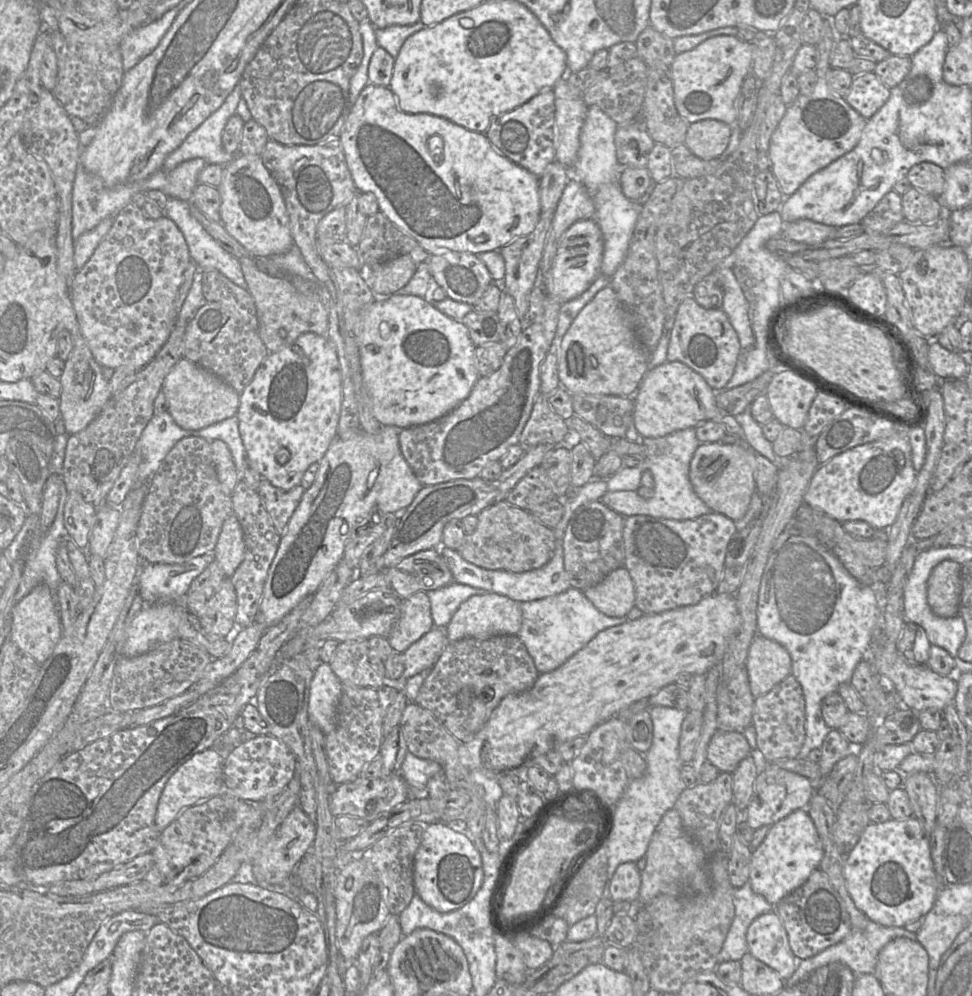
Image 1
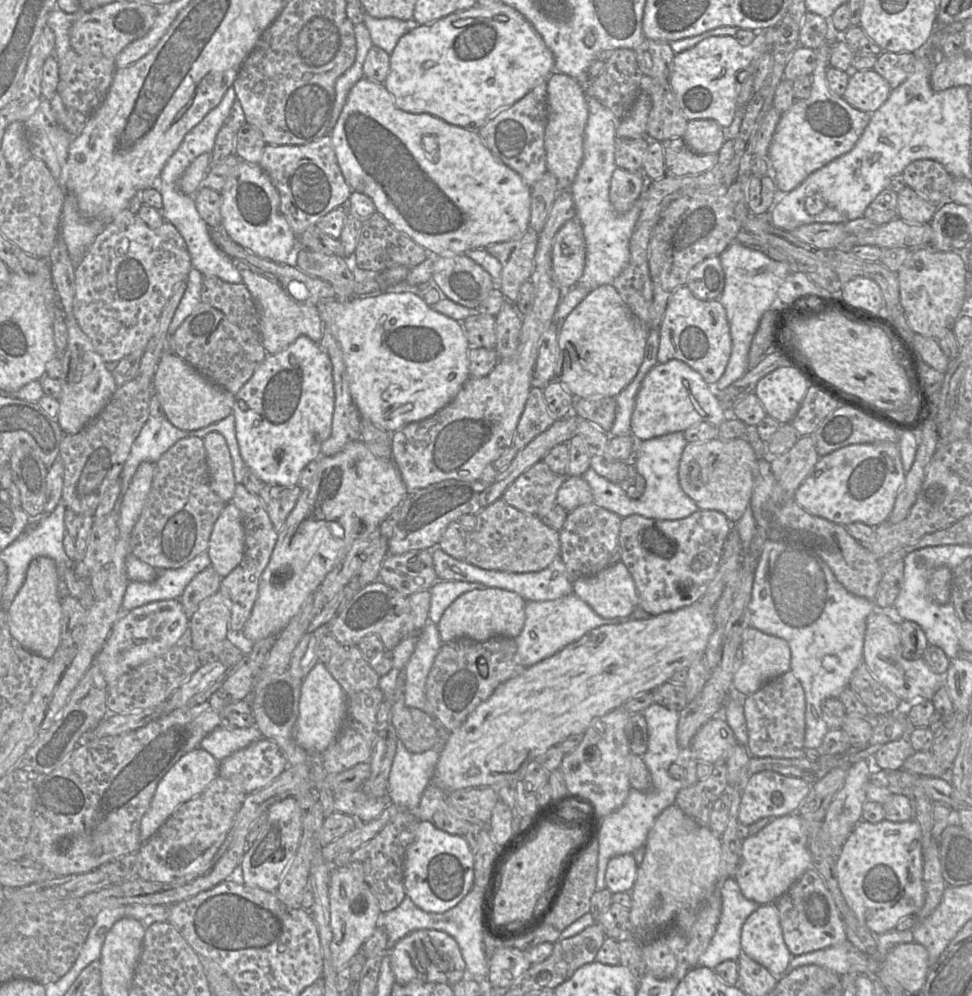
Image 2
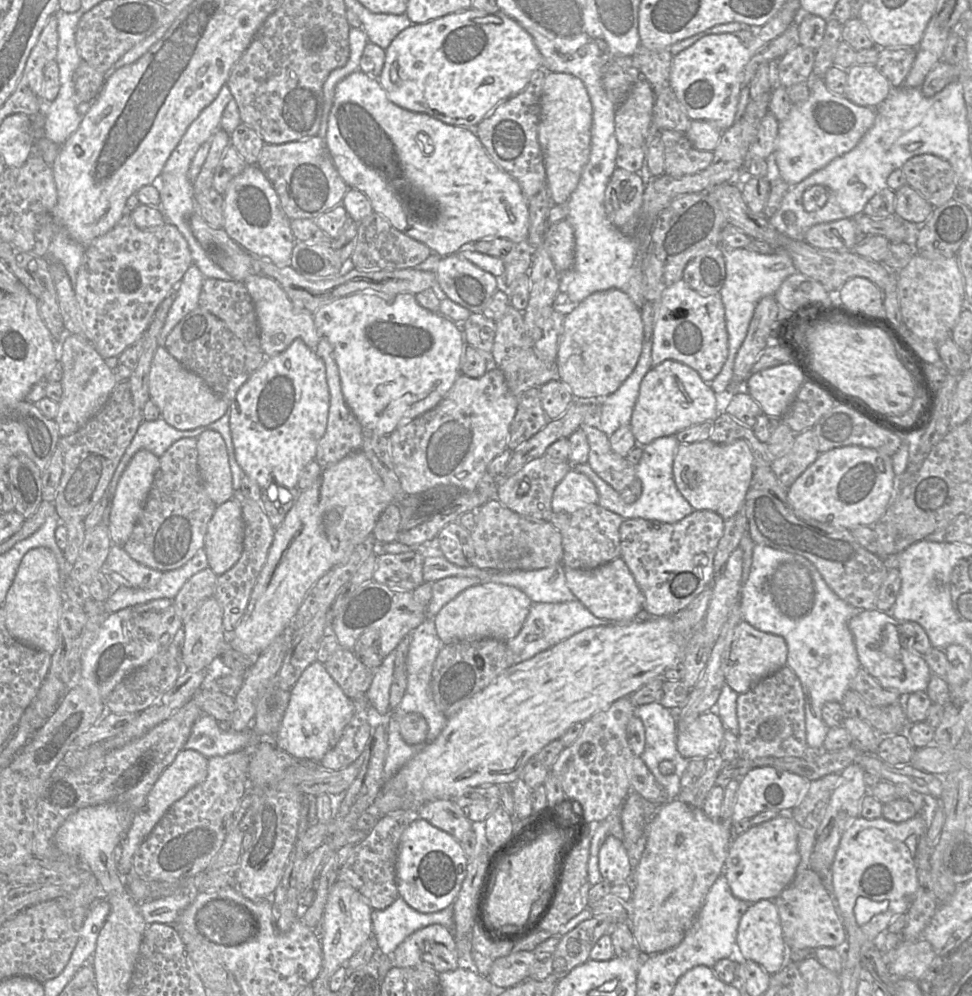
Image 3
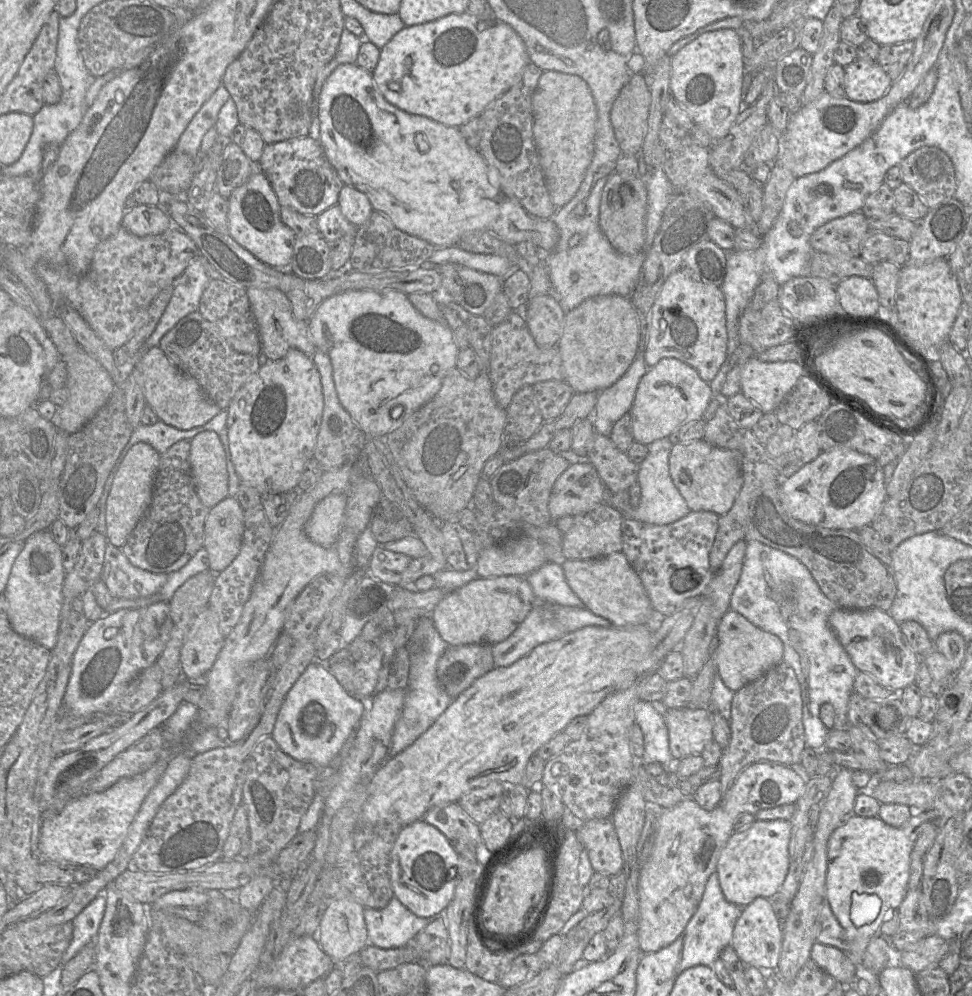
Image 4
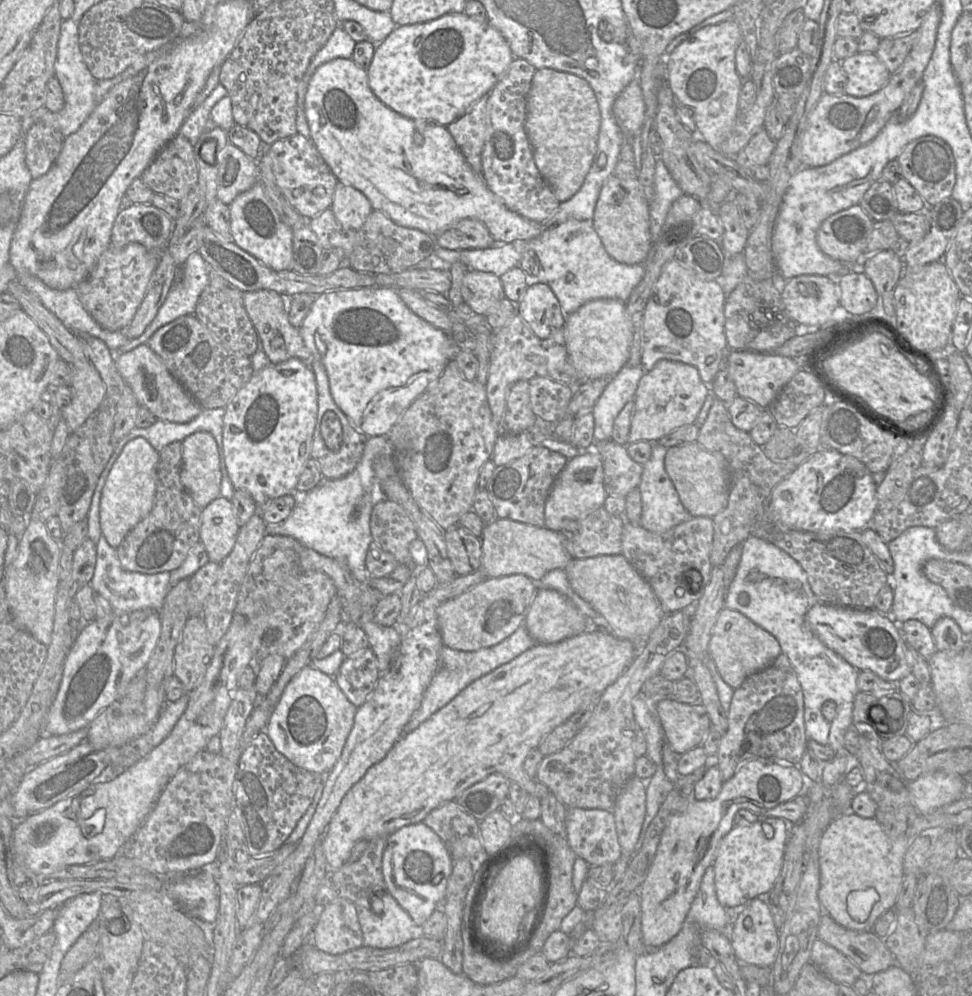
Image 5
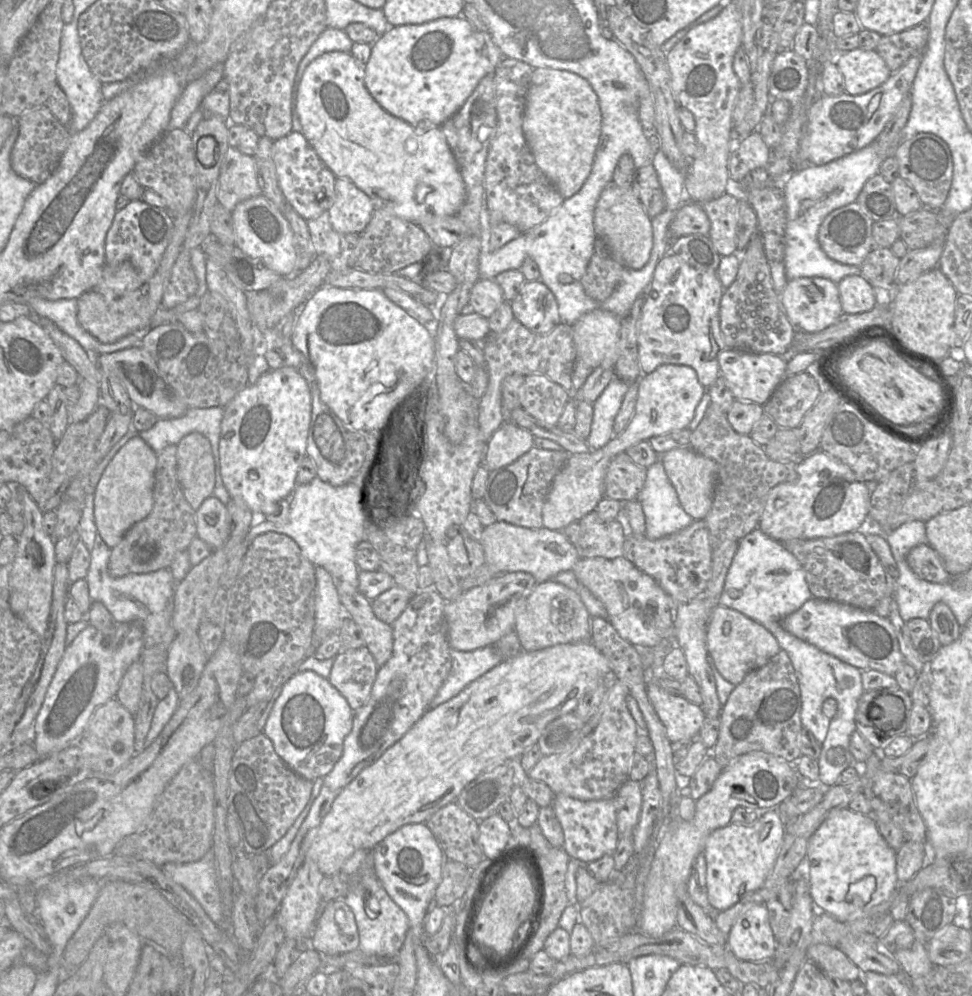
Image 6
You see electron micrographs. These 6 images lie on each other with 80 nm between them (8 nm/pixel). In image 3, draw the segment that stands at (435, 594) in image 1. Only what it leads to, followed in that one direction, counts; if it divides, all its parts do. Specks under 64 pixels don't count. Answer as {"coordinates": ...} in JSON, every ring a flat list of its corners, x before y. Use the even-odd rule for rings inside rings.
{"coordinates":[[446,577,432,583,432,598,427,606,428,618,435,617,439,611,461,592,471,586,483,583,477,577]]}

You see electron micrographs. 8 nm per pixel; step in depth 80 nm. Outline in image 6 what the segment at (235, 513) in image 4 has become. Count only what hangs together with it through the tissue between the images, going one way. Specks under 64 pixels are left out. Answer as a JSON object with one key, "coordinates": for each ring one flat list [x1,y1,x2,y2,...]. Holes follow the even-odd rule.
{"coordinates":[[214,496,206,498,195,511,196,533,211,550,222,547,230,535,231,519,226,505]]}

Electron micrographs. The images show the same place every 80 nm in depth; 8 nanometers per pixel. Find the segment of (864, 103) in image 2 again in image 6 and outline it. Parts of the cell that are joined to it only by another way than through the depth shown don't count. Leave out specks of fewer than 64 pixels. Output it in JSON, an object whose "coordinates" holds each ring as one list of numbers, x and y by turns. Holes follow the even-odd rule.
{"coordinates":[[857,48,837,53,835,62,845,81,845,92,865,94,884,84,892,72,876,50]]}

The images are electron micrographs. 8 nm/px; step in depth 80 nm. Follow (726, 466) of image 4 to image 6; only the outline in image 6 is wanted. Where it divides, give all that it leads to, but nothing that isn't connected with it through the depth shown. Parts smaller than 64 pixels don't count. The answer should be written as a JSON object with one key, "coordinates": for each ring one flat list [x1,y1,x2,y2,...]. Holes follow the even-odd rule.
{"coordinates":[[691,447,674,448,659,456,684,511,693,520,704,520,713,501,714,488,718,479,717,463,697,453]]}

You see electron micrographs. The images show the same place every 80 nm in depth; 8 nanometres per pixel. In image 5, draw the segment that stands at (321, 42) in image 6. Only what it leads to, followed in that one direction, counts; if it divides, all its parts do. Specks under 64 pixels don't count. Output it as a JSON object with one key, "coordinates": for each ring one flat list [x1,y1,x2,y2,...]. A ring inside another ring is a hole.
{"coordinates":[[338,26,326,44,312,58,306,75,312,75,322,64,335,58,352,58,356,42,349,36,342,26]]}

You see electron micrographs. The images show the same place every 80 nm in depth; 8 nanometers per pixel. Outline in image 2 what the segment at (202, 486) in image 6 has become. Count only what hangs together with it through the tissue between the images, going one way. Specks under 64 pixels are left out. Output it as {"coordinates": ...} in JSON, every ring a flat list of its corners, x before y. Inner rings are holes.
{"coordinates":[[217,432,203,439,211,489,225,502,231,502,236,488,233,464,225,438]]}

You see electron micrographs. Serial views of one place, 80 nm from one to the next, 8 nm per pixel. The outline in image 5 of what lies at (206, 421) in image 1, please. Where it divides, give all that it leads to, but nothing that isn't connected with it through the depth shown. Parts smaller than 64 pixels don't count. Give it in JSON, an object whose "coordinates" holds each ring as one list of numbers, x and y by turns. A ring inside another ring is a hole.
{"coordinates":[[147,344,115,356,117,370,133,391,141,407,147,408,157,420,173,423,188,423,202,411,201,405,171,375,163,361]]}

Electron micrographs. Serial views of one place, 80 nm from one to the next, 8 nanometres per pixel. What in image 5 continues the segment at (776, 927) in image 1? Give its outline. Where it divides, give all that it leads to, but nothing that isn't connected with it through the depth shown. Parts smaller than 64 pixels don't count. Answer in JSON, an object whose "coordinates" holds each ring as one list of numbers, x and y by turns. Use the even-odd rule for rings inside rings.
{"coordinates":[[759,897,749,901,729,931,729,939,736,957,742,964,772,967,779,946,779,930,775,927,769,906]]}

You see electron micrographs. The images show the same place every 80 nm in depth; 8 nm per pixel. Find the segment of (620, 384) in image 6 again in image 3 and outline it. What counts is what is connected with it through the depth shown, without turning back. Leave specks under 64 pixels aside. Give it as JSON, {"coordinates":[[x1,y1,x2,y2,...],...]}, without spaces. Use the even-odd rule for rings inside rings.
{"coordinates":[[652,340,643,342,642,351,633,372,612,394,598,402,597,426,610,437,621,426,630,425,640,384,653,367]]}

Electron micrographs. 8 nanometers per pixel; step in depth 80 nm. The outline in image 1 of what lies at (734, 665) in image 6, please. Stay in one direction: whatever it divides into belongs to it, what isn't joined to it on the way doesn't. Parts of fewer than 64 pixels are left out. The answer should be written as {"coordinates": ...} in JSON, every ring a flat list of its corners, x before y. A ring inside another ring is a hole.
{"coordinates":[[757,634,749,647,745,667,751,693,758,698,791,674,792,661,784,646]]}

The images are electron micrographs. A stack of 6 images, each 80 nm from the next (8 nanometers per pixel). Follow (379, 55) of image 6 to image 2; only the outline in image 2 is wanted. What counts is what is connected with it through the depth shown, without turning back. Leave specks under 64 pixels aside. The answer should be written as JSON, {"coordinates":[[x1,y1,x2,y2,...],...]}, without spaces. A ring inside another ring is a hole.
{"coordinates":[[501,3,494,7,483,8,475,6,467,10,455,12,430,24,418,25,404,34,390,54,390,68,383,84,392,95,395,105,405,112,413,114,428,113,449,124,471,131,478,131,489,119,496,116,498,112,513,105,541,82,547,81,553,71,553,54,547,48,541,36,517,10]]}

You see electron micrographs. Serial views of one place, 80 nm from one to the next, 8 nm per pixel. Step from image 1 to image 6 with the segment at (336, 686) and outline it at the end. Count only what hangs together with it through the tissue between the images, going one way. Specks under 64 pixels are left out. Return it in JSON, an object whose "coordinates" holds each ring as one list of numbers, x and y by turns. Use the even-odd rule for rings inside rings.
{"coordinates":[[299,671,283,686,265,723,263,733,272,741,276,753,298,775,314,781,328,774,343,752,345,737,353,725,354,712,344,696,314,671]]}

